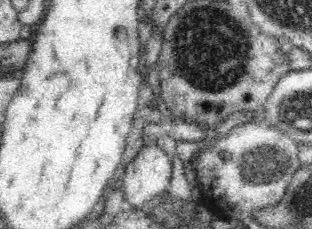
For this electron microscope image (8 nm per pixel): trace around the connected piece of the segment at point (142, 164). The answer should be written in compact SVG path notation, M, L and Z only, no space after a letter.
M159 144L142 147L121 178L127 208L142 209L145 203L168 190L172 163L168 153Z

